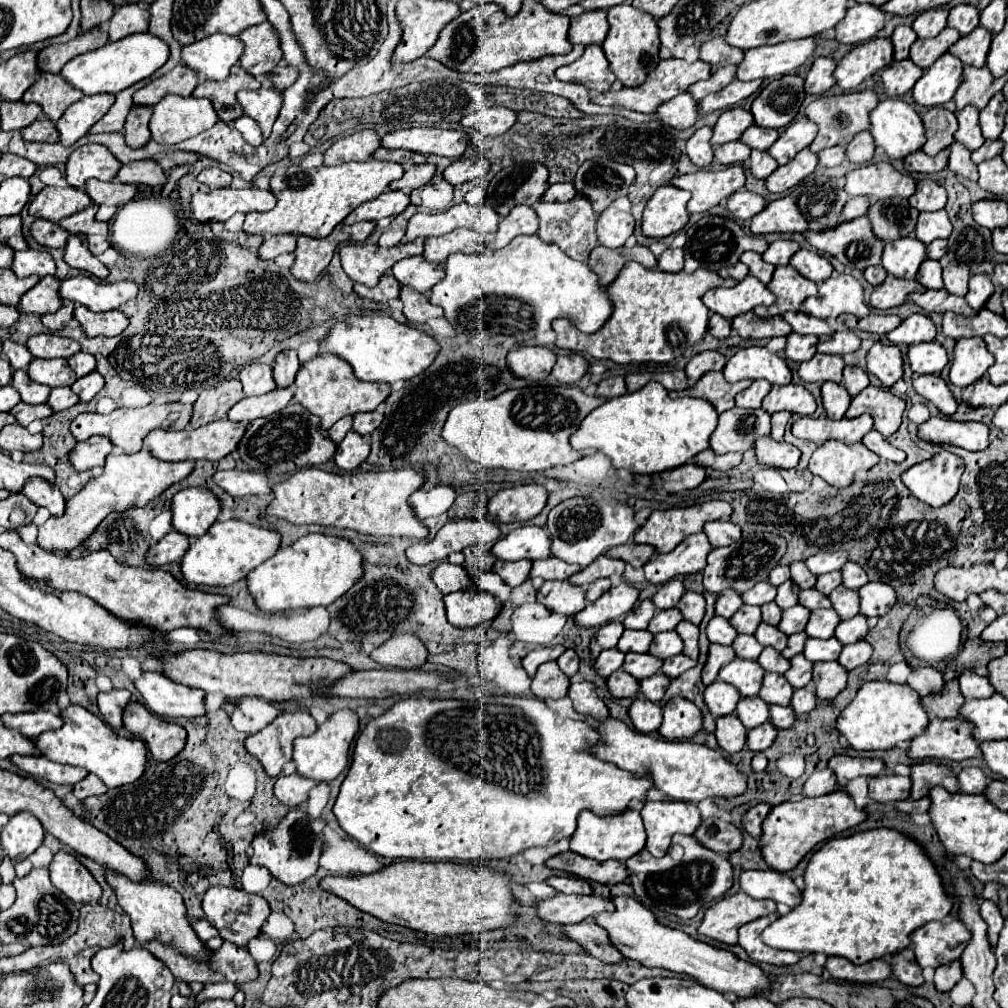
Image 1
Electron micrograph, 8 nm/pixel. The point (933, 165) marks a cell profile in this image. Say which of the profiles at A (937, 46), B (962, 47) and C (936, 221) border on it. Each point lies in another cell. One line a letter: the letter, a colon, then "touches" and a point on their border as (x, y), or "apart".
A: apart
B: apart
C: apart

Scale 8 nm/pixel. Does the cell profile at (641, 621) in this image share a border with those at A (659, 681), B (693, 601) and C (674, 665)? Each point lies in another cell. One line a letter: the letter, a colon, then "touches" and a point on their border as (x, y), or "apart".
A: apart
B: apart
C: apart

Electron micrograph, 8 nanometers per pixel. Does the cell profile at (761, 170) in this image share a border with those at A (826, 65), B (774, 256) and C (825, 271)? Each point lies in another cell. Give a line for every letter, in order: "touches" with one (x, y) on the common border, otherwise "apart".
A: apart
B: apart
C: apart

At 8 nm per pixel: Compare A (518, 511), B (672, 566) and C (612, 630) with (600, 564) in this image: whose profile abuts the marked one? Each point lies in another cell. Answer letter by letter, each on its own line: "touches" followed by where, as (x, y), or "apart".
A: apart
B: apart
C: apart

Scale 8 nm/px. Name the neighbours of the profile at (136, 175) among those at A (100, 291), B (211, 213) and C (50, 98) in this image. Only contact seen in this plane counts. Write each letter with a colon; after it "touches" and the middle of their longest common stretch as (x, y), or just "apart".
A: apart
B: apart
C: apart

